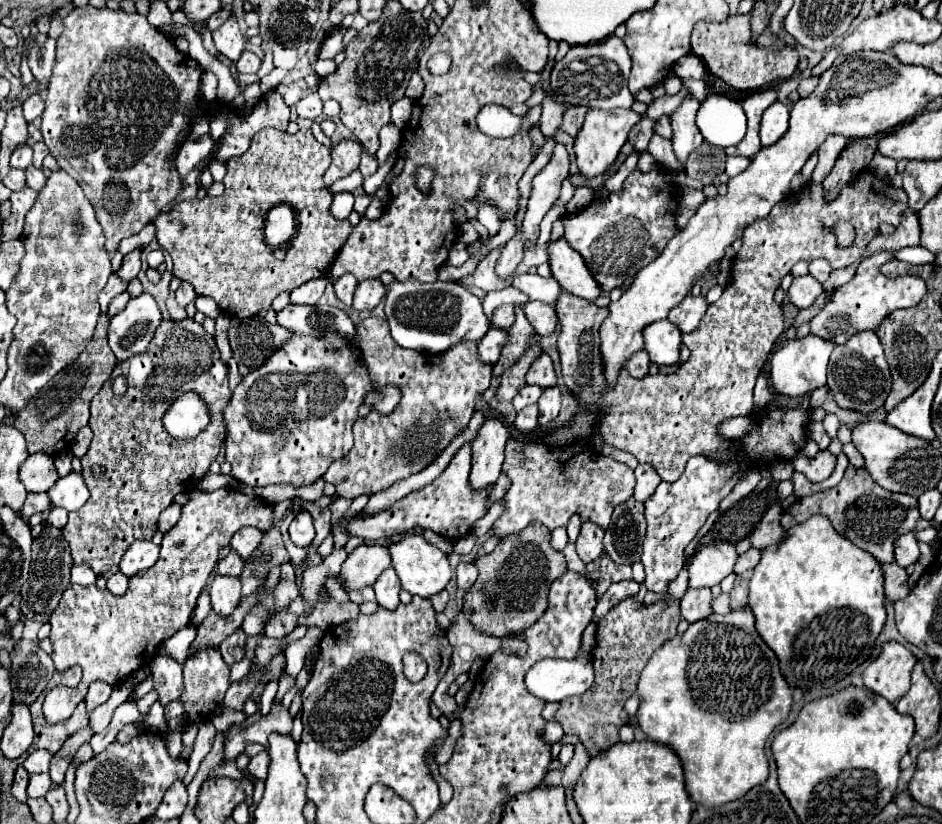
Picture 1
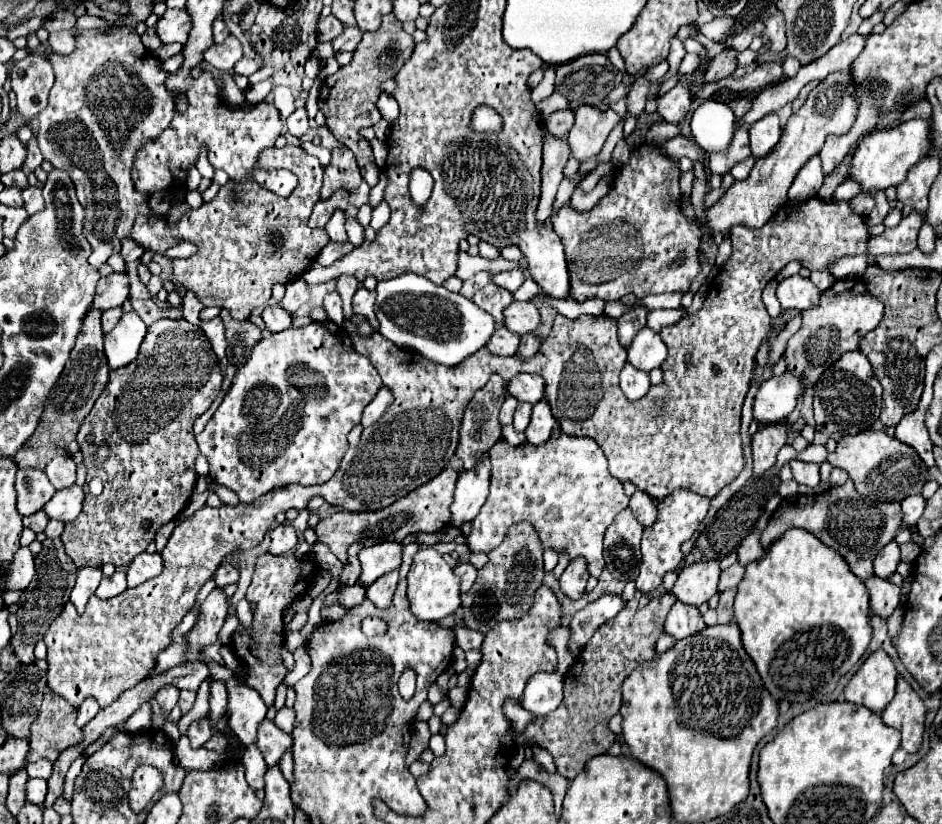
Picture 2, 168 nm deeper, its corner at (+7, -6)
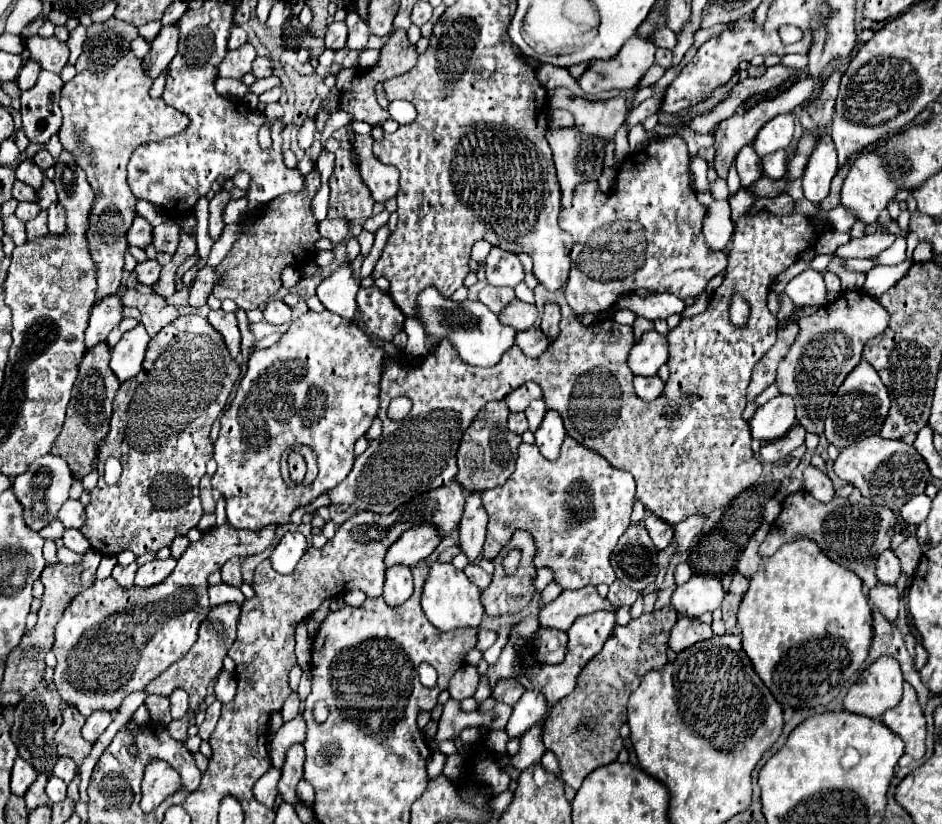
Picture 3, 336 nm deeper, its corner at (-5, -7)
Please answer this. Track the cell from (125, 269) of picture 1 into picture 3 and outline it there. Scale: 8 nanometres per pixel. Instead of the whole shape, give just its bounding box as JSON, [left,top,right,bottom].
[85,296,123,350]

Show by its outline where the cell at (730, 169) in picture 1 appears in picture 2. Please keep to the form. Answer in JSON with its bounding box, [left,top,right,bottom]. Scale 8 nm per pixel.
[731,157,755,181]

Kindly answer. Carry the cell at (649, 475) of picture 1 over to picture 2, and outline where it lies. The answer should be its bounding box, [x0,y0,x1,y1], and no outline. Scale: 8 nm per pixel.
[629,489,657,527]

